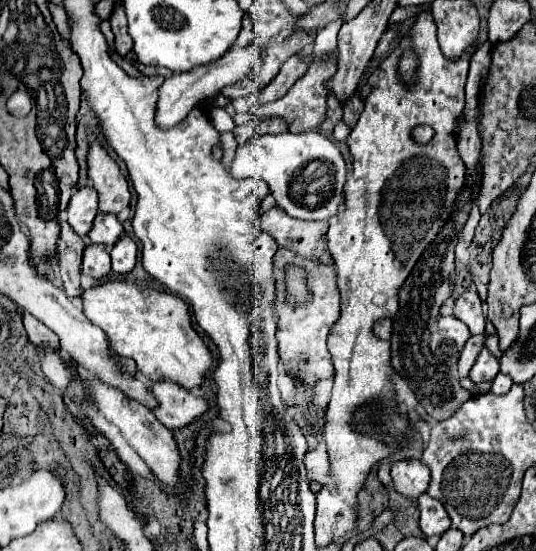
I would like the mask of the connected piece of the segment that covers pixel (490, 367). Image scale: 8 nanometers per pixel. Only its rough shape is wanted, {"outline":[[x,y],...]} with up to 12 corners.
{"outline":[[483,348],[469,378],[491,382],[499,374],[499,360]]}

